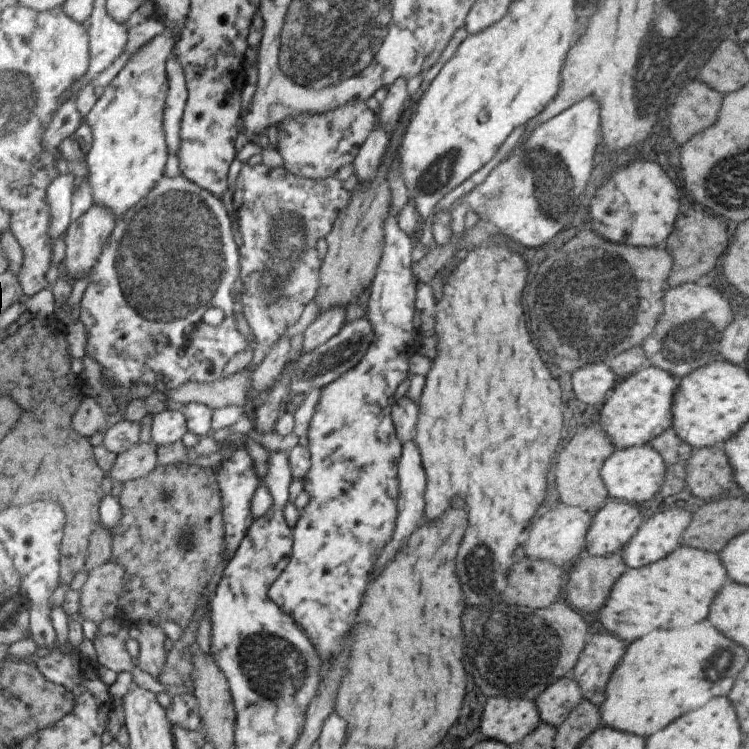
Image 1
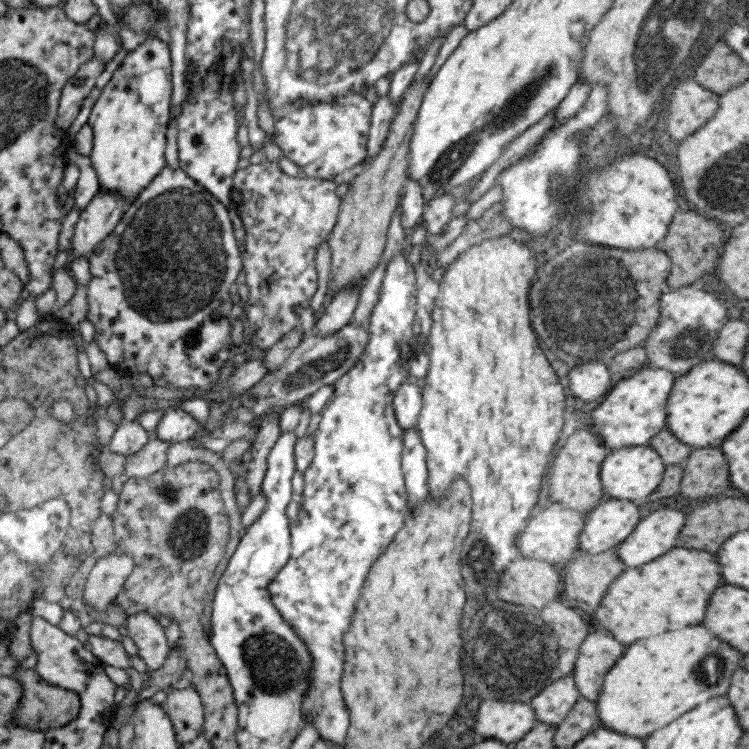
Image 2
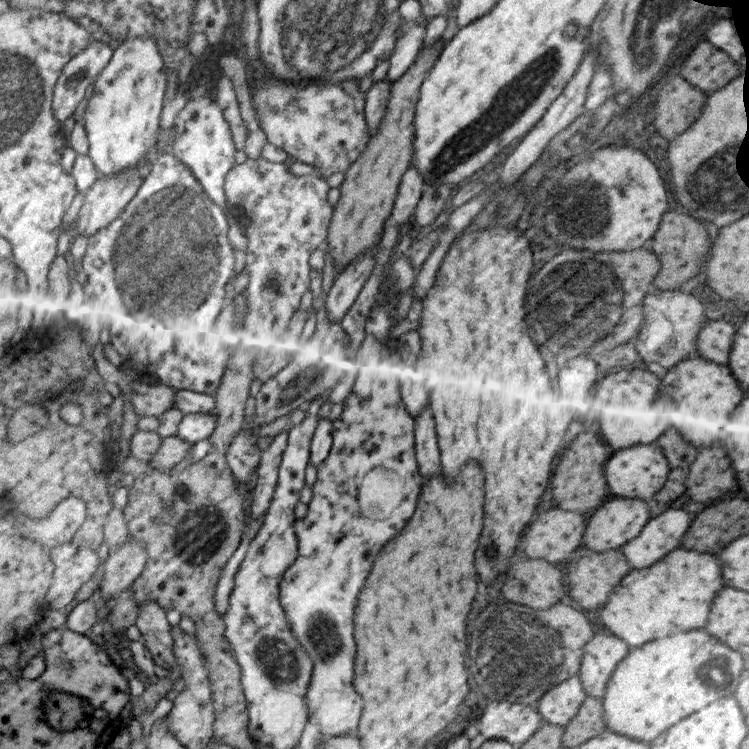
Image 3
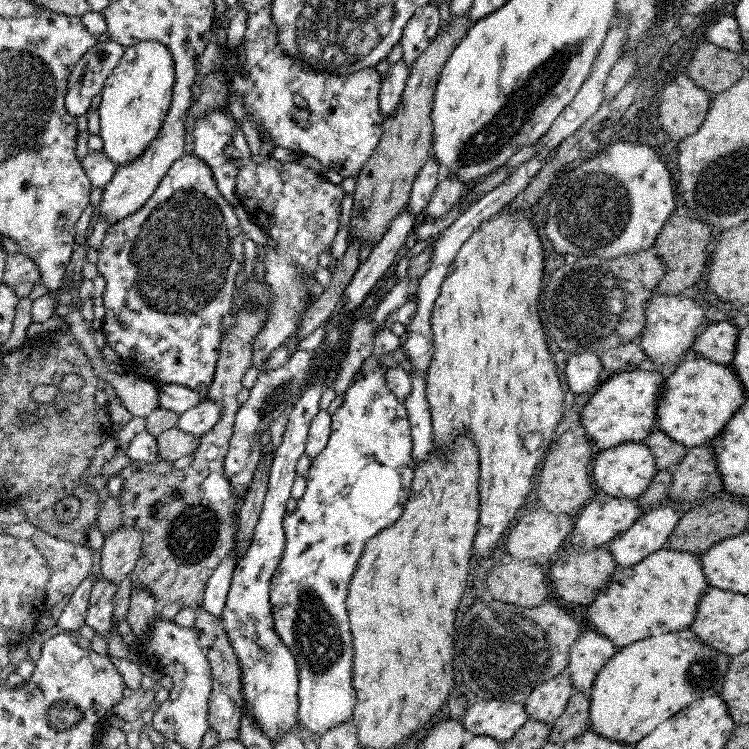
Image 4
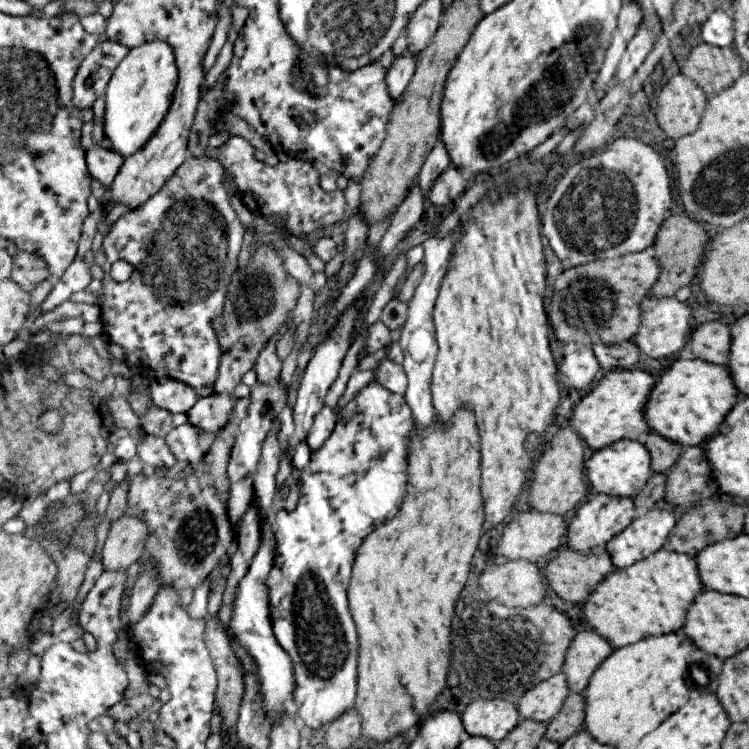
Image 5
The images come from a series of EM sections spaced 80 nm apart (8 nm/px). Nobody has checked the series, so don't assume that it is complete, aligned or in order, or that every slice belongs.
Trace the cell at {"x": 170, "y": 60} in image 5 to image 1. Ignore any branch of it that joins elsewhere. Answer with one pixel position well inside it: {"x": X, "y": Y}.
{"x": 130, "y": 150}

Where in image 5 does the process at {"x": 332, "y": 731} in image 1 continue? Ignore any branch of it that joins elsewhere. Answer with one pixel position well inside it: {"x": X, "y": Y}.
{"x": 357, "y": 481}

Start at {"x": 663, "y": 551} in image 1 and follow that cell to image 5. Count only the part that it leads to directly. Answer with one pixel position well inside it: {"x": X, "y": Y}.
{"x": 646, "y": 534}

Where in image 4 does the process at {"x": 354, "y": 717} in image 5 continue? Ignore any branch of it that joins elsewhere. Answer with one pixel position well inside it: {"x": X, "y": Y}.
{"x": 338, "y": 747}

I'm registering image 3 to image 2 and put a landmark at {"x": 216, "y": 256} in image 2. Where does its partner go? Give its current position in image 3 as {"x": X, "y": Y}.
{"x": 207, "y": 255}

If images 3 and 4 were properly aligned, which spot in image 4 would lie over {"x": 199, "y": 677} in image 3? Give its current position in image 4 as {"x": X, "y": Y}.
{"x": 190, "y": 676}

